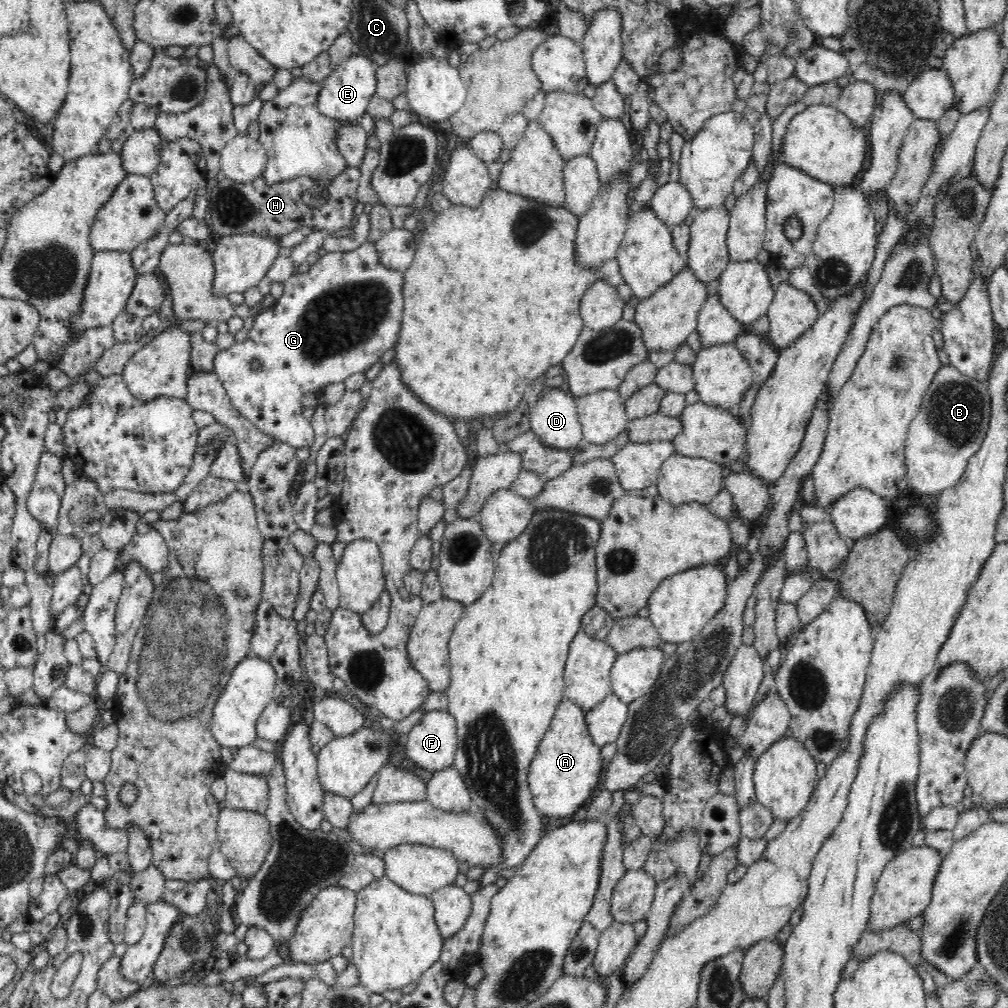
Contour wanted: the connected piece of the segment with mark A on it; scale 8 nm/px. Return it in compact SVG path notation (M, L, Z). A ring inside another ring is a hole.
M563 698L530 764L527 782L533 803L538 813L550 821L576 813L587 805L592 791L598 788L603 757L588 732L585 713L574 701Z

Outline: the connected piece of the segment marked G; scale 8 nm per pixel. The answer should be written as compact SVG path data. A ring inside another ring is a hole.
M366 241L353 251L328 251L310 265L308 272L295 273L283 284L284 294L270 309L255 317L246 340L216 354L213 372L222 381L233 407L246 420L276 441L290 443L297 449L310 448L315 432L311 422L302 416L302 394L319 394L327 384L344 382L352 374L367 371L382 354L395 346L404 302L403 273L385 268L374 243ZM254 359L260 361L258 371L250 368Z

